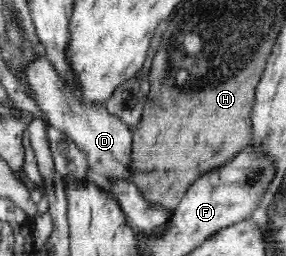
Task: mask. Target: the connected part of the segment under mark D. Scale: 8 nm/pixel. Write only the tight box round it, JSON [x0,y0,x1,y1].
[24,56,133,189]

